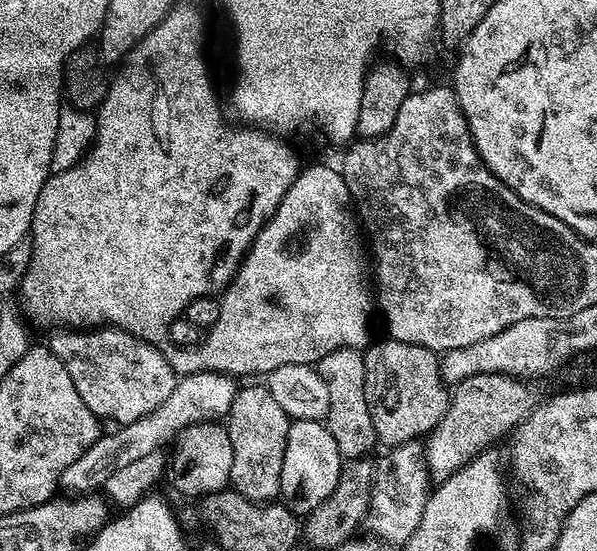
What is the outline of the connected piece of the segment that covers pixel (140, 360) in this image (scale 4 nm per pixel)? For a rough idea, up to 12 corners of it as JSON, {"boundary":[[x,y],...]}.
{"boundary":[[110,325],[49,340],[101,421],[173,393],[160,348]]}

